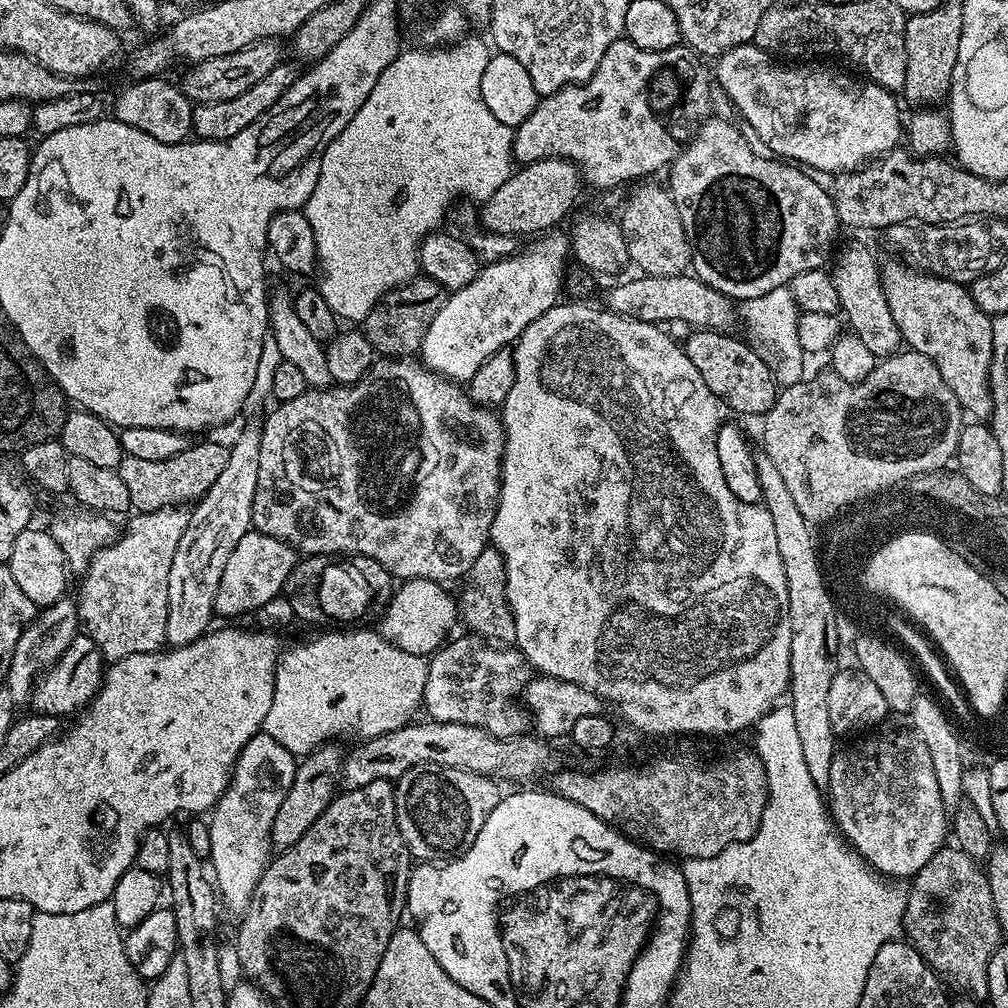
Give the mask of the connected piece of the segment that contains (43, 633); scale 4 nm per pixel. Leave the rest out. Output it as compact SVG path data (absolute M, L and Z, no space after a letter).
M65 594L47 605L18 638L18 646L14 646L12 658L8 662L6 677L6 687L10 690L13 700L27 701L32 695L38 677L56 664L58 658L62 658L70 642L74 642L78 635L78 629L81 627L80 613L77 601L73 597L71 600L70 597L71 595Z

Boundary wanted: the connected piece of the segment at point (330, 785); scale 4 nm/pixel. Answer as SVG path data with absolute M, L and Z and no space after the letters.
M336 742L322 744L297 763L294 782L290 790L286 790L286 798L282 798L282 806L278 806L278 814L274 814L272 846L277 853L295 846L298 838L302 838L302 834L310 830L310 826L318 820L322 810L326 810L332 797L337 795L340 763L344 761L346 755L345 749L340 749L338 745L339 743Z

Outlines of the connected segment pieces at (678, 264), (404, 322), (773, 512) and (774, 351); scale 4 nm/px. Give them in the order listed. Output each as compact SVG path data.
M653 181L639 183L628 196L624 208L618 215L618 223L626 238L630 262L640 268L643 275L672 277L683 275L692 261L689 239L678 218L677 204L665 187L652 184Z
M423 274L387 292L362 322L364 337L371 342L373 353L384 358L406 358L419 353L426 330L434 322L434 314L442 310L445 299L446 289Z
M763 450L753 451L754 466L758 470L758 486L762 486L760 499L764 509L770 514L770 519L774 522L774 534L778 537L778 555L782 557L782 570L786 570L786 624L788 620L787 631L790 634L798 634L798 668L806 664L806 674L808 668L812 666L812 658L822 656L822 618L826 616L828 607L834 603L834 597L829 591L829 586L824 577L824 570L821 568L821 553L818 551L818 540L812 537L813 529L808 520L798 510L794 503L793 496L790 495L790 489L786 486L786 481L782 479L782 474L774 467L774 462Z
M788 286L775 288L770 290L770 294L762 294L753 300L745 300L738 308L739 319L741 316L745 326L748 327L747 335L762 349L763 355L770 361L775 379L784 386L796 384L806 376L806 371L804 372L806 353L798 342L800 314L801 311L796 307L792 297L792 289Z

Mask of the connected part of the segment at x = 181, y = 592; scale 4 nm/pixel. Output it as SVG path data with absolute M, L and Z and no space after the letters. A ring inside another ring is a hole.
M259 423L248 424L237 434L236 441L228 448L226 467L208 493L195 501L186 534L182 534L182 542L178 542L178 550L174 550L166 606L166 641L173 648L186 646L209 631L222 570L226 570L226 561L234 554L234 546L238 546L252 528L254 490L258 490L260 430Z

